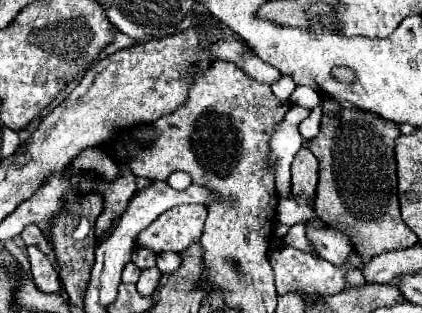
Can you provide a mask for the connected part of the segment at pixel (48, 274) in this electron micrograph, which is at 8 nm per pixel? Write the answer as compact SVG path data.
M35 246L29 248L29 262L31 262L31 274L33 274L33 282L39 290L43 292L57 292L61 288L59 282L59 272L55 268L55 264L41 254Z

